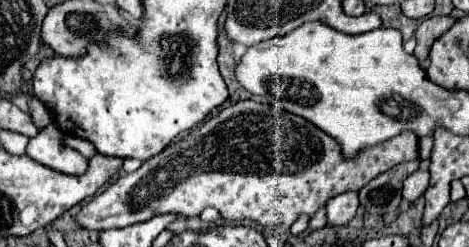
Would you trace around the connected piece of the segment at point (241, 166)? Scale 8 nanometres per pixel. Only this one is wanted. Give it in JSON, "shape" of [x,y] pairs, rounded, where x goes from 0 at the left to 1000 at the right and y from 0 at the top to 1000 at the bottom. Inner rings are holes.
{"shape":[[[539,401],[510,409],[493,433],[471,441],[458,474],[441,482],[429,514],[412,522],[394,563],[356,587],[339,628],[305,652],[305,668],[284,692],[258,709],[228,773],[198,798],[164,870],[164,903],[181,927],[224,935],[245,919],[275,919],[288,903],[305,903],[326,887],[330,870],[373,862],[386,879],[420,879],[437,838],[458,838],[471,854],[475,887],[518,895],[535,887],[557,919],[586,935],[616,935],[616,919],[642,879],[667,879],[697,806],[736,781],[765,773],[808,700],[893,636],[889,547],[868,530],[855,538],[817,587],[800,587],[791,603],[774,603],[757,652],[736,652],[727,636],[723,579],[676,522],[655,482],[625,466],[616,449],[582,449],[569,417],[548,417]]]}

